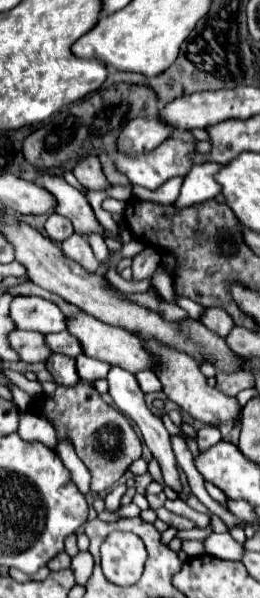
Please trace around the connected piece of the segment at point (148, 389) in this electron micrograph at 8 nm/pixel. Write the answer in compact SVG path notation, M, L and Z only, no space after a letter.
M145 371L145 373L137 373L135 377L137 377L137 381L139 381L139 385L141 385L143 393L157 393L157 391L161 391L161 389L163 389L161 381L157 379L157 375L155 375L153 371Z

